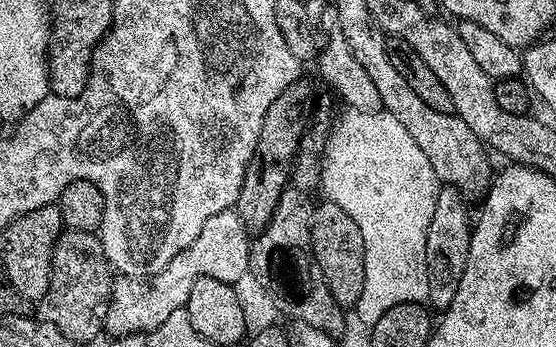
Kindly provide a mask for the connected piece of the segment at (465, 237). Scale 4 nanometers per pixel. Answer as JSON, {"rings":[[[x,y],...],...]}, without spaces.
{"rings":[[[442,185],[435,196],[435,212],[427,228],[427,288],[428,305],[437,312],[444,312],[451,300],[455,300],[459,280],[463,280],[463,268],[467,268],[467,252],[471,248],[473,228],[465,202],[466,195],[454,186]]]}

